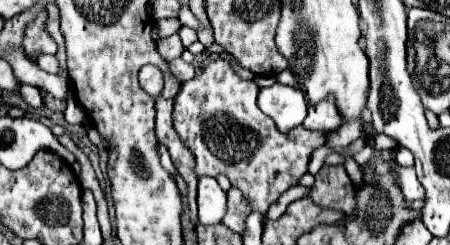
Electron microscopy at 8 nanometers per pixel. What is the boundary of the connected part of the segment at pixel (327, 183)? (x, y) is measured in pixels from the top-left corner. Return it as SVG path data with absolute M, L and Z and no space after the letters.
M327 165L327 173L323 167L315 175L315 183L307 197L321 209L337 209L343 213L353 213L355 209L353 185L345 167L341 165Z

